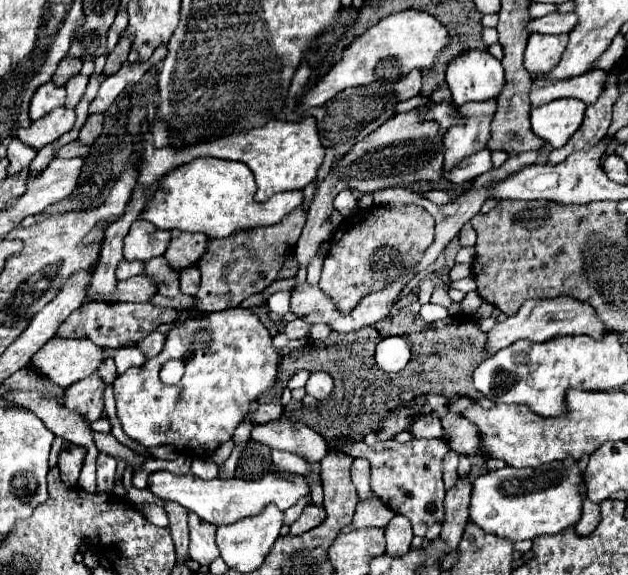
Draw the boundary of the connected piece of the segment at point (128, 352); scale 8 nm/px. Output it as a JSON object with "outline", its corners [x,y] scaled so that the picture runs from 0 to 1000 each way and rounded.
{"outline":[[[199,602],[199,605],[189,605],[183,612],[183,633],[186,633],[186,650],[193,654],[199,643],[205,643],[209,637],[225,637],[234,623],[225,616],[225,609],[218,609],[215,602]]]}

